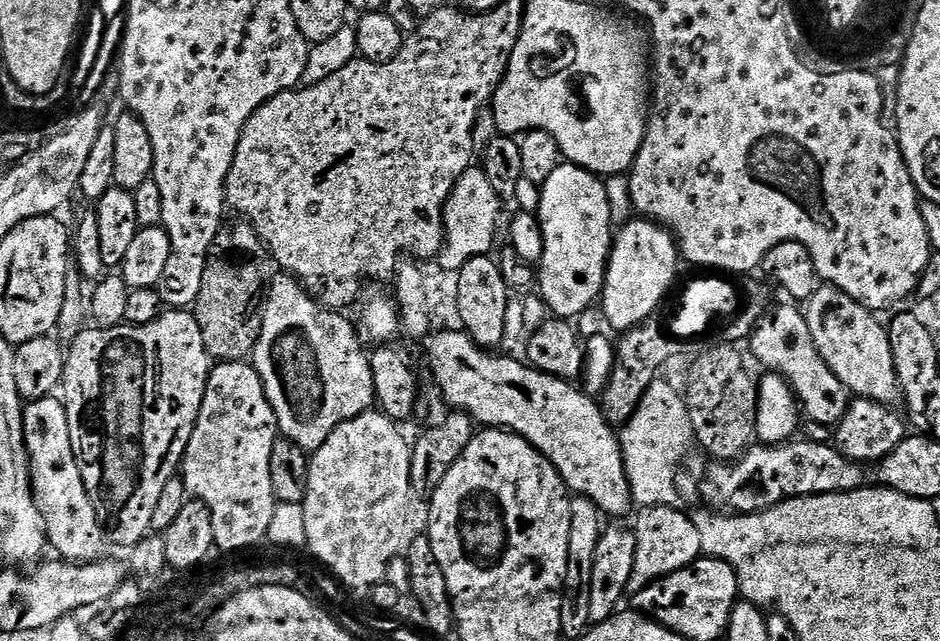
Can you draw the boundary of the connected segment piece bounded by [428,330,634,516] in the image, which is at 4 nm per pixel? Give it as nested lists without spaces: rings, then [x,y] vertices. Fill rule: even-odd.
[[[440,330],[428,341],[428,364],[436,375],[433,376],[434,383],[441,388],[441,394],[453,409],[467,413],[477,425],[514,432],[527,440],[553,464],[577,497],[591,500],[601,513],[620,516],[628,507],[633,507],[632,487],[628,485],[624,455],[620,453],[620,437],[606,419],[601,405],[597,401],[595,404],[586,393],[579,392],[575,383],[547,376],[545,372],[524,362],[519,364],[508,356],[491,356],[491,351],[476,344],[463,331]]]

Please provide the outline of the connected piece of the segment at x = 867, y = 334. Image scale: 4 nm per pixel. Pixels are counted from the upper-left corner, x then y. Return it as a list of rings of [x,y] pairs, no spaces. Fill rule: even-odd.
[[[821,286],[806,301],[806,315],[810,338],[814,338],[818,354],[853,397],[877,400],[880,404],[889,406],[901,399],[888,329],[883,323],[880,325],[876,321],[879,320],[877,313],[870,308],[863,308],[842,290]]]

